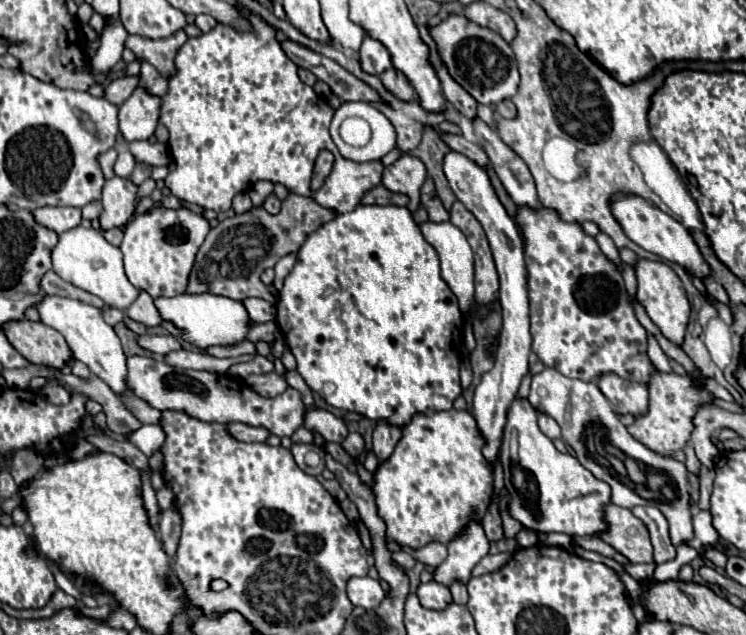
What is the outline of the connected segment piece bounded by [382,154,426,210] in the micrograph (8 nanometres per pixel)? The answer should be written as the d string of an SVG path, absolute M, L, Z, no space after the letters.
M404 154L392 166L384 168L382 184L390 192L406 194L410 198L408 206L414 210L416 206L420 206L420 186L424 184L424 178L426 178L426 166L422 164L422 160Z

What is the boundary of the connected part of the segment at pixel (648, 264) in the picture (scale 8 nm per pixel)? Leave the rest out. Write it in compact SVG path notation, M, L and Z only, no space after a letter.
M638 258L638 262L634 264L634 272L636 272L636 280L638 280L636 300L644 306L646 314L660 328L660 332L674 344L680 344L684 338L684 332L686 332L688 316L690 316L690 304L686 300L686 292L684 292L680 278L668 264L642 260L642 258Z

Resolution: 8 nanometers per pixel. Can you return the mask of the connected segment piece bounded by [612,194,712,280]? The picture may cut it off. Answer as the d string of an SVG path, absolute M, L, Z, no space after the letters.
M616 194L614 202L612 202L612 214L616 216L620 226L624 228L626 236L632 242L636 242L638 246L642 246L644 250L648 250L648 252L652 252L652 254L656 254L664 260L680 264L692 278L704 280L712 274L710 266L706 264L706 260L702 256L702 252L698 252L698 246L694 244L694 238L690 236L690 232L680 222L676 222L672 216L664 214L662 210L658 210L656 206L652 206L644 198Z

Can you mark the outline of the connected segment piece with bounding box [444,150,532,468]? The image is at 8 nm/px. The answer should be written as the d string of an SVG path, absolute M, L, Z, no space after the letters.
M450 150L444 156L444 174L446 174L446 180L452 188L452 192L456 194L456 198L482 224L482 228L488 236L492 254L494 254L498 276L500 276L500 304L502 304L504 324L502 324L502 332L498 338L496 354L494 354L496 362L494 362L494 368L482 376L482 382L476 386L474 402L472 402L472 416L476 420L480 436L484 438L482 456L494 468L498 454L500 454L506 412L518 394L522 378L528 372L528 356L530 356L530 344L532 344L530 320L528 320L528 286L526 286L524 248L522 248L522 240L518 236L516 222L506 214L504 206L500 204L498 196L494 194L494 188L488 180L488 174L484 172L484 168L478 168L478 164L474 164L474 160L470 160L468 156L462 156L460 152Z

